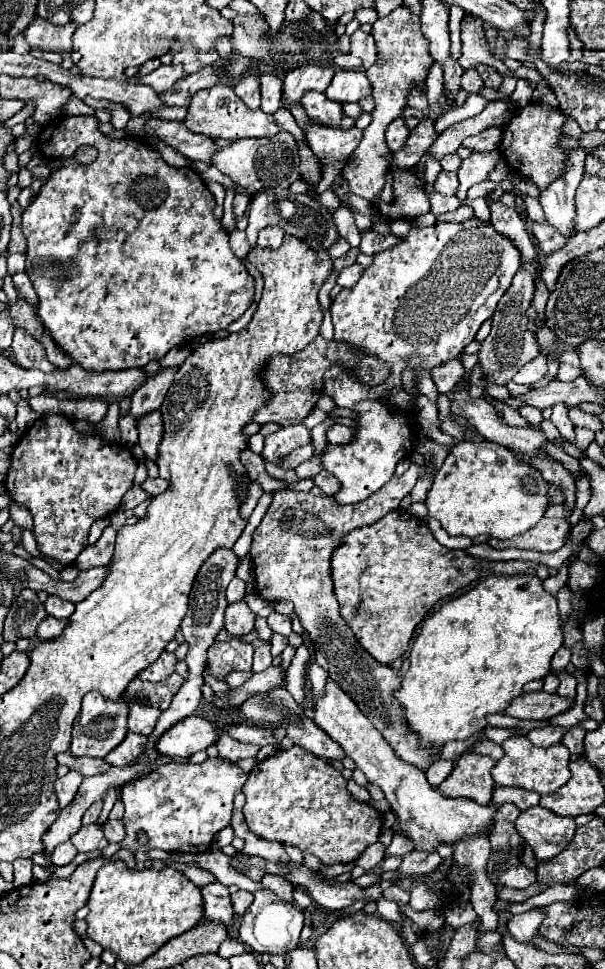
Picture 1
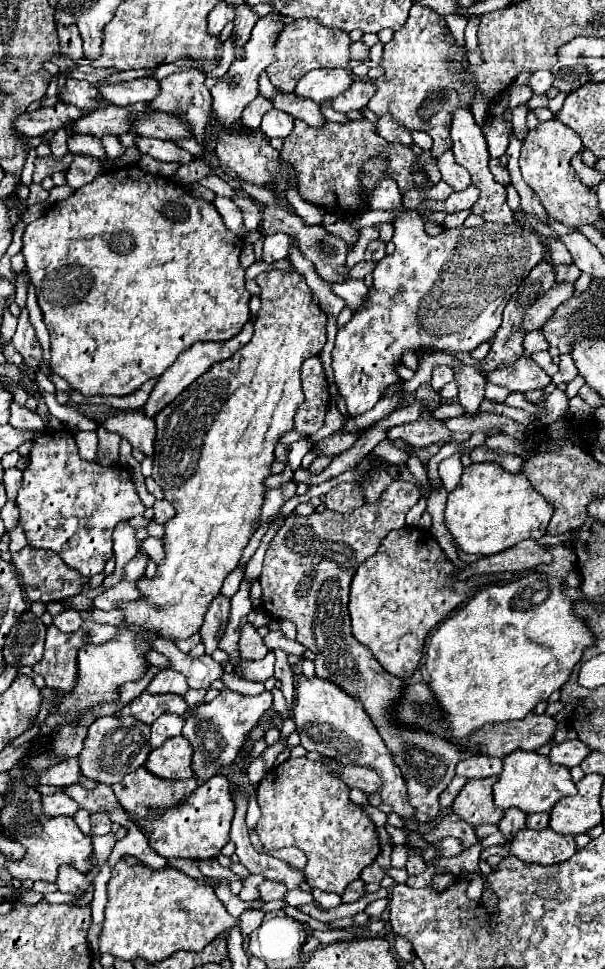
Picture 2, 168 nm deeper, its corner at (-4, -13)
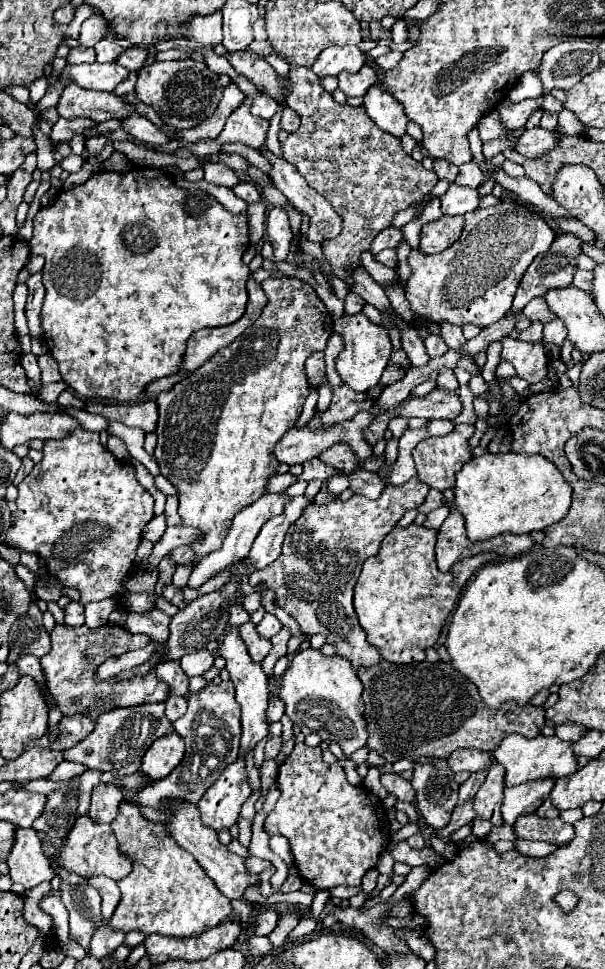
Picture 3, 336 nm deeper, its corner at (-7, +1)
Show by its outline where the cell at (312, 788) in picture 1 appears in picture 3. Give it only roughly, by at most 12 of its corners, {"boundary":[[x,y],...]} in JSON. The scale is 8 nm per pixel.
{"boundary":[[296,744],[264,830],[316,890],[390,844],[380,798]]}

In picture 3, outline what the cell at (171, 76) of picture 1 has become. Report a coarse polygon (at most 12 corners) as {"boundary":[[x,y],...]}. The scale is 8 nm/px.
{"boundary":[[66,64],[60,80],[112,92],[130,72],[118,64]]}

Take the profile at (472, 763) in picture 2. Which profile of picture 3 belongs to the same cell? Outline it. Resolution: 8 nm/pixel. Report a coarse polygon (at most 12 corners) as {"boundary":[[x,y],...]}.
{"boundary":[[456,750],[448,758],[452,772],[478,772],[492,764],[482,750]]}

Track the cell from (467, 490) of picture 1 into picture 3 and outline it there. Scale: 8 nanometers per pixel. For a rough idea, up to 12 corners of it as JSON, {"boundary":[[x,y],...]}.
{"boundary":[[538,454],[456,474],[472,542],[560,522],[572,488]]}

